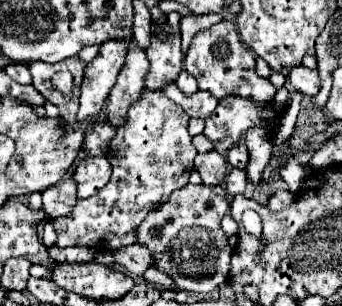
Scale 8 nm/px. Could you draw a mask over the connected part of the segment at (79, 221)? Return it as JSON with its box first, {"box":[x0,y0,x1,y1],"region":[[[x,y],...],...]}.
{"box":[53,89,198,251],"region":[[[145,89],[141,101],[131,105],[127,123],[119,127],[119,131],[111,139],[109,149],[105,153],[105,157],[113,169],[109,183],[97,195],[79,199],[69,215],[53,219],[53,227],[57,231],[55,245],[61,249],[73,245],[73,247],[95,247],[99,251],[115,251],[117,247],[137,243],[137,239],[133,235],[135,227],[139,227],[139,223],[147,217],[149,211],[155,211],[155,207],[159,207],[159,203],[167,201],[175,189],[185,187],[191,171],[194,170],[194,158],[198,152],[188,131],[189,119],[191,117],[185,113],[183,107],[179,107],[175,101],[167,99],[163,95],[163,91]]]}

